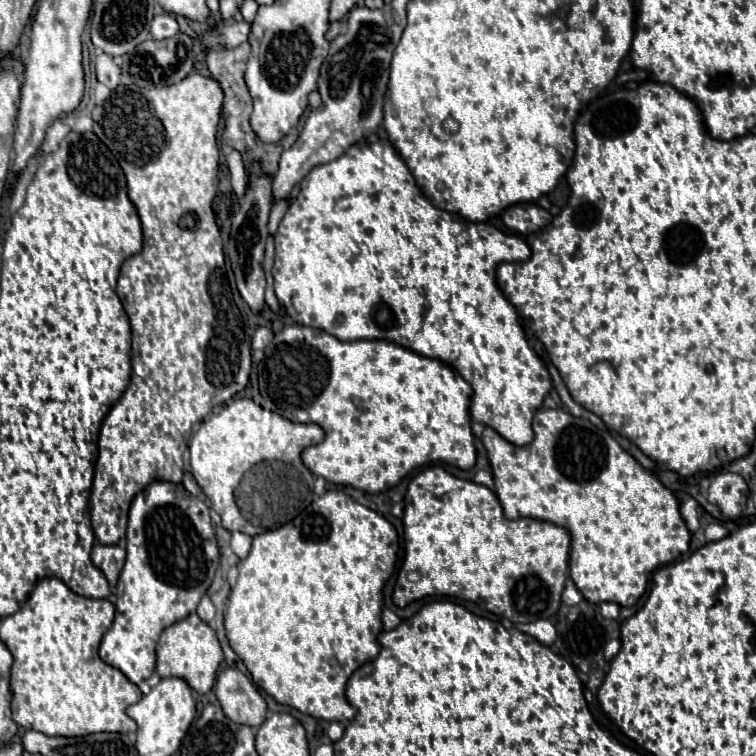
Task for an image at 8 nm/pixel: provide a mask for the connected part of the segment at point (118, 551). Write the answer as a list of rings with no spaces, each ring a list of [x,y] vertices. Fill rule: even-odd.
[[[95,543],[93,551],[91,551],[91,559],[93,559],[95,567],[99,567],[105,573],[109,585],[115,587],[119,571],[125,563],[125,549],[119,545],[101,545],[101,543],[97,545]]]

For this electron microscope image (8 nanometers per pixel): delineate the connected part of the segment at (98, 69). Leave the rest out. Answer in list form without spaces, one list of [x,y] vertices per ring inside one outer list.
[[[105,53],[97,55],[97,59],[95,59],[95,73],[97,73],[97,81],[107,85],[109,89],[115,89],[119,85],[121,69],[109,55],[105,55]]]

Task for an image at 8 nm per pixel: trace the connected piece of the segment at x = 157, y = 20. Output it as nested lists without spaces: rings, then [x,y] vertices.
[[[155,15],[151,23],[151,37],[153,39],[167,39],[173,37],[179,31],[179,25],[175,17],[171,15]]]

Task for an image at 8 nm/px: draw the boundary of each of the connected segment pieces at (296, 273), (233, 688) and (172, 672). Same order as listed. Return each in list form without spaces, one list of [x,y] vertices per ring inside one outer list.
[[[381,139],[377,143],[353,145],[339,159],[325,163],[325,165],[317,165],[315,169],[311,169],[311,173],[301,181],[299,195],[297,195],[295,203],[287,209],[287,213],[281,219],[279,229],[275,233],[273,279],[275,279],[275,293],[277,293],[281,307],[285,307],[287,313],[301,325],[319,327],[323,331],[329,331],[329,335],[337,335],[337,339],[341,341],[389,339],[401,347],[417,351],[419,355],[439,359],[445,365],[449,365],[473,387],[471,417],[475,421],[485,423],[487,427],[493,427],[501,437],[509,439],[509,443],[517,443],[517,447],[525,447],[525,443],[529,443],[529,439],[533,439],[533,429],[531,429],[533,415],[543,405],[543,399],[547,397],[547,393],[551,391],[553,385],[551,385],[551,377],[549,377],[547,367],[543,365],[539,355],[529,347],[524,329],[519,322],[517,309],[499,291],[499,287],[495,283],[495,269],[503,261],[527,261],[529,255],[531,255],[531,251],[529,251],[529,245],[525,243],[525,239],[521,239],[517,235],[507,235],[489,223],[467,223],[465,217],[443,211],[437,205],[433,205],[433,201],[417,185],[415,177],[411,175],[409,167],[405,165],[405,161],[397,153],[397,149],[391,145],[391,141]]]
[[[225,669],[219,673],[215,695],[223,713],[235,723],[257,729],[265,721],[267,703],[257,687],[239,669]]]
[[[191,613],[189,617],[173,623],[171,627],[167,627],[157,643],[157,667],[155,671],[161,677],[181,677],[185,679],[191,689],[195,689],[197,693],[207,693],[217,677],[217,669],[223,661],[223,651],[221,645],[217,641],[215,631],[201,621],[195,613]]]

